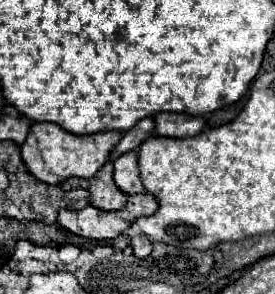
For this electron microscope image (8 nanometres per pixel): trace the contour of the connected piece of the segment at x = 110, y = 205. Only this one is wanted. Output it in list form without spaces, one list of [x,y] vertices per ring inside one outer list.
[[[108,161],[94,177],[90,179],[80,179],[80,177],[72,177],[72,179],[66,179],[62,183],[62,189],[64,191],[70,191],[70,189],[76,189],[76,187],[84,187],[90,191],[92,199],[90,203],[98,209],[104,209],[104,211],[118,211],[118,209],[124,209],[126,207],[126,201],[128,201],[128,195],[124,195],[124,191],[120,191],[112,179],[112,163]]]

